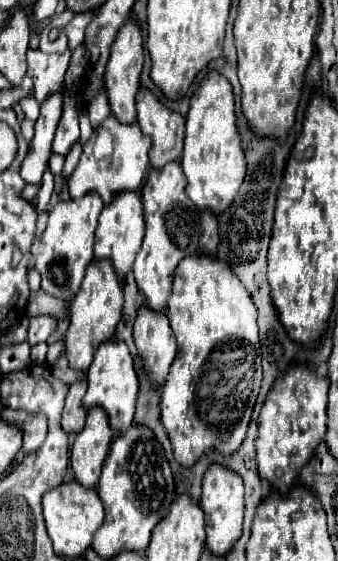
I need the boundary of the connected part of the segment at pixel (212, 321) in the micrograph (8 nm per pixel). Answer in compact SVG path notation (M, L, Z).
M199 253L183 259L181 267L177 267L167 313L177 341L177 355L161 391L161 421L169 433L177 463L191 467L205 449L217 449L223 455L231 455L245 439L251 411L261 387L257 307L245 287L241 287L237 275L229 271L229 263L221 263L221 259Z

